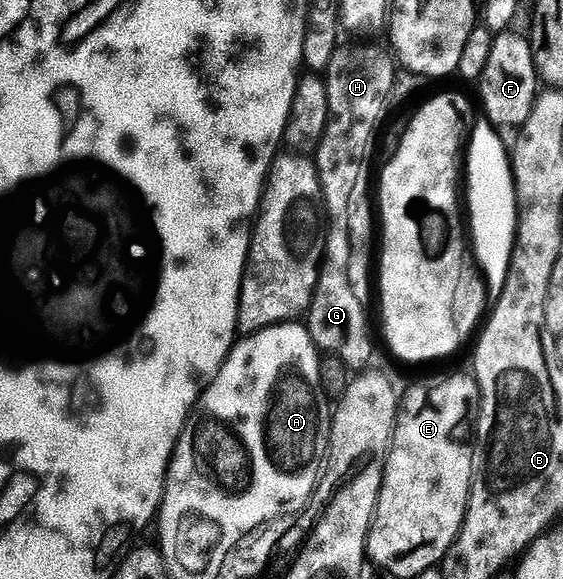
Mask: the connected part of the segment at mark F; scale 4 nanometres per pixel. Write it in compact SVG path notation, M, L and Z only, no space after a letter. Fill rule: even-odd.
M516 31L500 33L494 38L492 51L485 63L482 77L477 81L479 97L483 100L486 120L496 127L515 125L522 127L529 119L537 94L541 89L539 72L535 70L535 60L531 42Z

